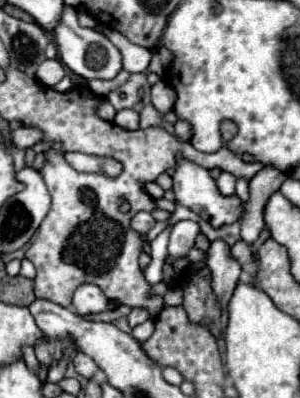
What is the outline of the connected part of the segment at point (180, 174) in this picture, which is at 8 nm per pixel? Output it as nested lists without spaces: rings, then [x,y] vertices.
[[[179,157],[179,163],[175,167],[175,175],[173,175],[173,193],[175,193],[177,203],[195,211],[201,219],[211,223],[213,229],[219,229],[221,225],[235,223],[243,215],[243,201],[237,195],[229,195],[229,197],[221,195],[217,185],[215,185],[215,179],[209,175],[207,169],[199,167],[187,159],[181,159],[181,157]]]

